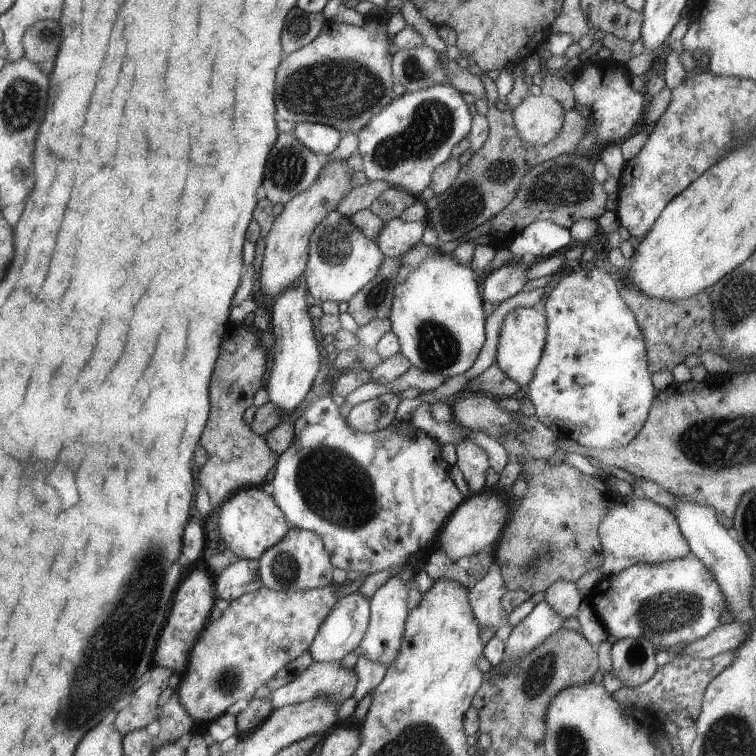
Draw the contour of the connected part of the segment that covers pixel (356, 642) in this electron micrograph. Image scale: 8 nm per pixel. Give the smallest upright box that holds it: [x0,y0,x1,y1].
[308,592,372,663]

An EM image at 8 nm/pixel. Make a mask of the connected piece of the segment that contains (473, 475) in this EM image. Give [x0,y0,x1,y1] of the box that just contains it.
[455,439,490,493]

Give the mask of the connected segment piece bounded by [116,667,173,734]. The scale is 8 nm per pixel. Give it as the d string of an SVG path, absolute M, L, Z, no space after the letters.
M158 667L150 670L150 680L144 681L133 694L128 706L118 711L117 728L128 734L136 729L146 729L146 726L157 720L158 698L169 690L168 679L172 676L169 668Z

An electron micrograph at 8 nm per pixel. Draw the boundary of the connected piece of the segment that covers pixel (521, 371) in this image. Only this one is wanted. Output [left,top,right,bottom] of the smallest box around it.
[496,308,548,387]

